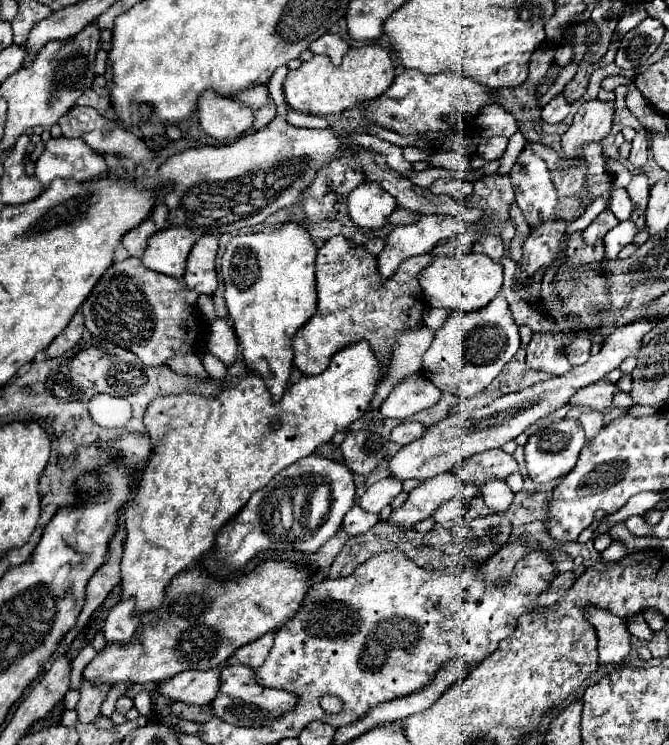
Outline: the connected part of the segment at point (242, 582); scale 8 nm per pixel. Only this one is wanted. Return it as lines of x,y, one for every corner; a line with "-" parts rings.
264,561
264,563
260,563
254,571
250,571
250,573
244,575
244,577
238,577
238,579
234,579
234,581
218,581
218,579
212,579
212,577
204,575
204,573
198,571
198,569
182,571
182,573
176,575
176,577
170,581
170,585
166,587
166,595
164,595
162,607
158,607
156,613
154,613
154,611
146,611
146,613
140,615
138,635
134,635
128,643
106,643
106,647
86,665
86,669
84,669
84,681
92,683
92,685
102,685
102,683
106,683
106,685
116,685
116,683
130,683
130,685
134,685
134,683
164,683
164,681
168,681
170,677
178,675
180,671
188,671
188,669
208,671
208,669
212,669
212,667
216,667
216,665
220,665
220,663
226,663
226,659
228,659
238,647
242,647
242,645
246,645
246,643
250,643
250,641
256,641
260,635
264,635
264,633
268,633
268,631
276,631
276,629
280,627
280,623
286,623
286,621
298,611
298,607
300,607
300,603
302,603
302,599
304,599
308,587
310,587
310,577
304,573
304,567
294,565
294,563
288,563
288,561

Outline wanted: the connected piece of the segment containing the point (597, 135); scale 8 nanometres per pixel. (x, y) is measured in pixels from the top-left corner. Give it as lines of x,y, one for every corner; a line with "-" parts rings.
588,99
578,107
572,125
562,135
562,157
564,159
582,159
576,155
578,145
588,141
600,141
610,133
610,125
616,113
616,101

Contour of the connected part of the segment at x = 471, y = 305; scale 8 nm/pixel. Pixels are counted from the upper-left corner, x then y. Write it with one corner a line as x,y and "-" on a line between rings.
464,253
452,257
434,257
434,261
420,271
420,287
430,307
444,307
448,311
474,311
488,305
502,289
504,269
500,263
480,253

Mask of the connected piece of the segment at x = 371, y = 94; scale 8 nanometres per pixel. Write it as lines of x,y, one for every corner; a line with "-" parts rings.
366,45
360,49
350,49
344,55
344,61
336,67
326,55
314,55
310,61
304,61
298,69
288,71
284,81
284,99
286,105
294,111
308,115
338,115
350,107
360,105
362,101
378,99
394,81
394,63
390,59
392,51
382,45

